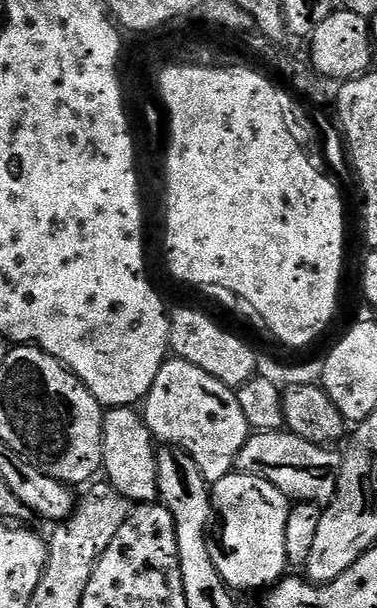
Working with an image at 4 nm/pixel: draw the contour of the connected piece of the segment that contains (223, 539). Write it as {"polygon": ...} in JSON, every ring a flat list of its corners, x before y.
{"polygon":[[233,471,210,486,213,520,207,538,213,567,233,591,266,591,288,572,285,523,289,523,292,502,265,479,252,473]]}

